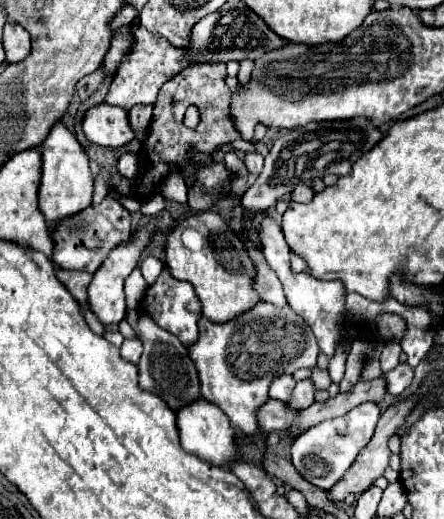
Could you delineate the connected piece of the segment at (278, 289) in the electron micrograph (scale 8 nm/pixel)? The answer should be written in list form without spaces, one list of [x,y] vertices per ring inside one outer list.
[[[246,243],[246,247],[248,247],[250,257],[252,257],[252,261],[254,261],[256,269],[258,269],[256,281],[254,281],[254,289],[260,293],[260,297],[262,297],[264,301],[268,301],[268,303],[272,303],[272,305],[276,305],[276,307],[286,307],[288,301],[286,301],[286,295],[284,295],[284,291],[282,291],[282,283],[278,281],[276,273],[266,265],[264,257],[256,251],[254,245]]]

